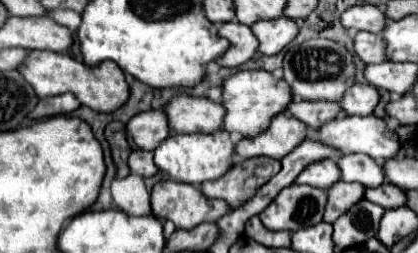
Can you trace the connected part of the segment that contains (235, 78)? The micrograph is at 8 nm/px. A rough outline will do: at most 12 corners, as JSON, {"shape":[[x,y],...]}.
{"shape":[[265,70],[223,84],[223,128],[257,136],[291,104],[291,86]]}

